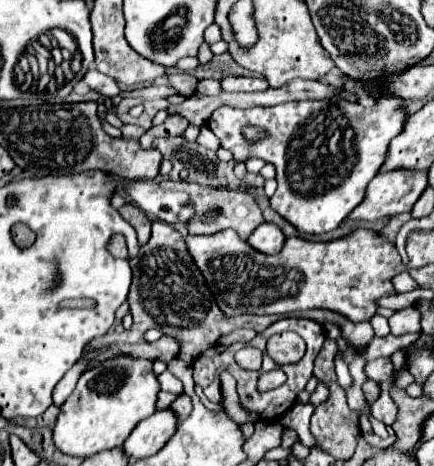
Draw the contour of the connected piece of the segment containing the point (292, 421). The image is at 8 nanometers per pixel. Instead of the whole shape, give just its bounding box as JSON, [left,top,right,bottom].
[279,403,317,449]

